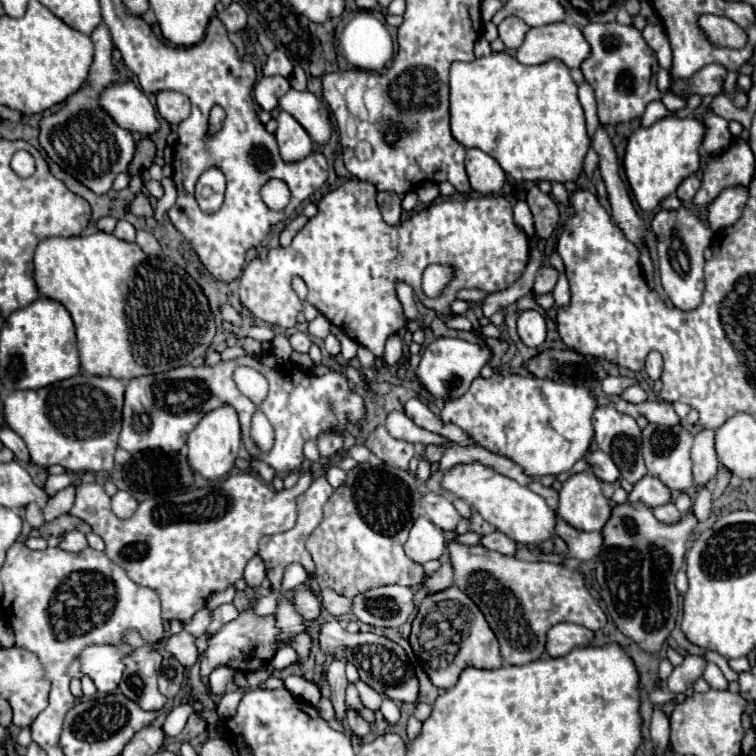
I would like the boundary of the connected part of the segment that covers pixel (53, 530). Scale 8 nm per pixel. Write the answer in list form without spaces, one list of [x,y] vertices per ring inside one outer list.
[[[62,514],[62,516],[58,516],[54,522],[42,524],[42,526],[38,528],[38,536],[48,538],[48,536],[60,536],[60,534],[64,534],[64,532],[68,532],[68,530],[82,530],[82,524],[84,524],[84,522],[82,522],[80,518],[70,516],[70,514]]]

